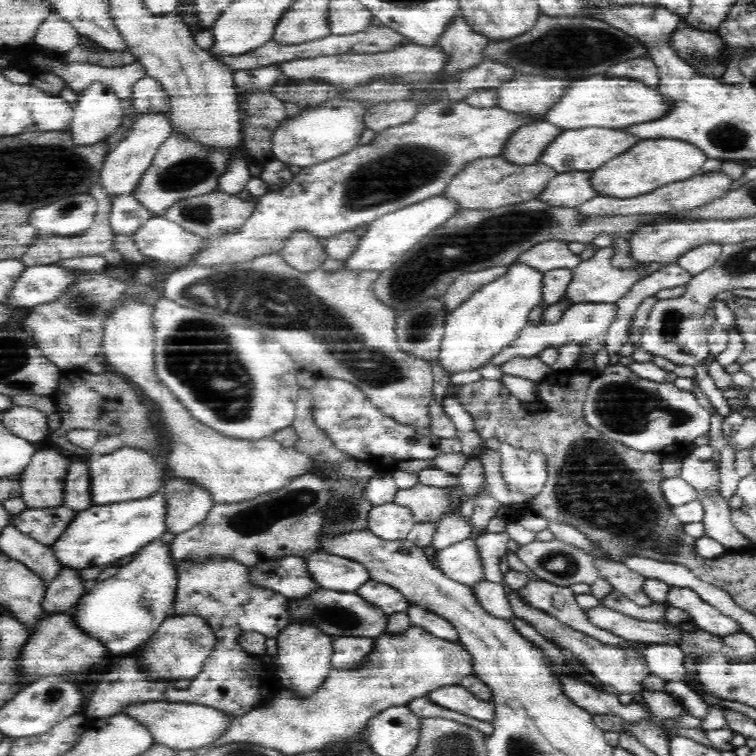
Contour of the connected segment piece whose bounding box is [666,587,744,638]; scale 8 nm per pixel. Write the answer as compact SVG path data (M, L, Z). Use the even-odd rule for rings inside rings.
M672 587L666 603L672 607L686 611L694 622L698 622L699 629L714 634L714 636L726 636L734 632L744 632L742 627L734 619L719 612L714 606L708 605L696 592L689 588Z

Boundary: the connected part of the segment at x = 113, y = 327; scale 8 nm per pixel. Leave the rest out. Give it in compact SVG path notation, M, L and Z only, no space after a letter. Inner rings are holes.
M135 300L116 304L116 310L106 320L101 354L105 355L107 367L130 378L130 382L134 382L142 394L158 406L164 426L168 434L172 434L168 436L172 452L168 454L166 463L172 474L178 478L196 479L201 486L208 487L215 505L242 502L258 494L276 492L293 478L309 472L313 464L296 448L282 446L273 438L230 438L190 414L185 404L157 377L154 308L154 305L139 304Z

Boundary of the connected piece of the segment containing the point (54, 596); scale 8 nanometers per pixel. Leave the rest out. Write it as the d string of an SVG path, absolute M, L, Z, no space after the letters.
M62 567L59 573L47 582L46 595L42 602L43 610L48 615L73 613L86 594L84 580L79 569Z

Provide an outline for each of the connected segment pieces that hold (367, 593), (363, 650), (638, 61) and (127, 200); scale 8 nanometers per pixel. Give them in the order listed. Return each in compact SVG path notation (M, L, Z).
M370 580L358 588L357 594L366 602L382 608L386 615L405 612L411 605L397 587L388 586L386 583Z
M342 636L334 639L333 654L331 656L331 669L352 670L364 662L370 654L375 639L362 636Z
M645 55L642 58L627 59L626 62L611 66L605 74L610 78L637 79L638 82L648 83L649 86L656 86L660 78L658 66L652 58Z
M133 195L112 198L112 208L109 212L109 223L112 232L132 235L147 220L152 217L148 209L140 204Z

